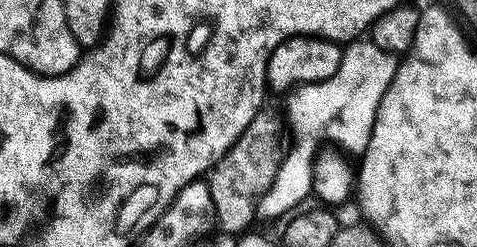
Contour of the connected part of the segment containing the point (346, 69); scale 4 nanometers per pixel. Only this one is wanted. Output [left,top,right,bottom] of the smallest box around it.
[257,37,397,221]

